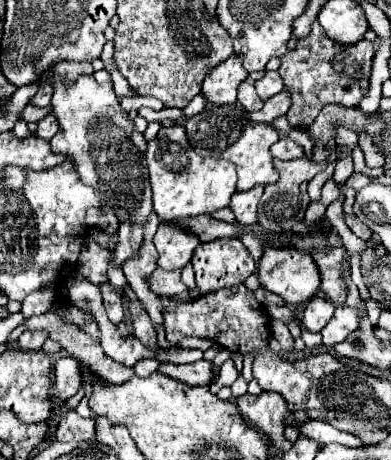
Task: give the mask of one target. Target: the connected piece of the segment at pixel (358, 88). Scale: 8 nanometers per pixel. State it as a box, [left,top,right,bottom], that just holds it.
[278,20,374,128]

